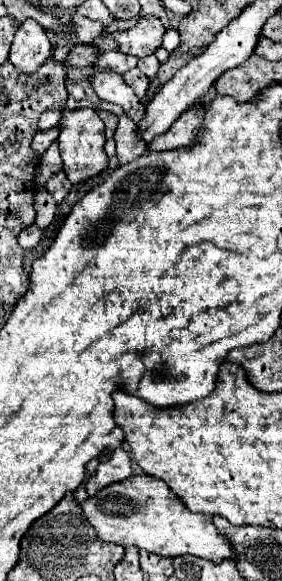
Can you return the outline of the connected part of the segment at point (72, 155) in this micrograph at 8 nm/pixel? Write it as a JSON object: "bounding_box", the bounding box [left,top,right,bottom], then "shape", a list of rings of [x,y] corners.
{"bounding_box":[59,108,109,184],"shape":[[[65,108],[61,112],[61,120],[59,120],[59,150],[61,150],[61,158],[65,164],[65,172],[67,178],[77,184],[83,182],[91,176],[97,176],[101,170],[107,168],[109,160],[105,156],[103,144],[105,144],[105,136],[103,136],[103,120],[99,118],[97,110],[93,108],[77,108],[77,110],[69,110]]]}

